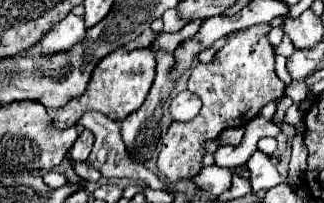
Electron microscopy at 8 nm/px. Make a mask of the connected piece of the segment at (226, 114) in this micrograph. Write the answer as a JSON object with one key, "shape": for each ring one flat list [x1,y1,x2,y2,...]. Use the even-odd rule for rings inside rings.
{"shape":[[254,26,242,32,234,32,226,46,214,56,210,64,198,64,188,80,188,90,202,100,202,108,196,118,190,122,172,122,158,156,158,174,168,184,178,180,190,180,200,172,202,164,202,142,216,138,226,128,244,126,245,114,254,111,260,113,269,102,282,98,286,84,274,72,274,46,270,46,266,34,270,26],[232,100,236,100,232,104],[234,114,234,116,232,116]]}

